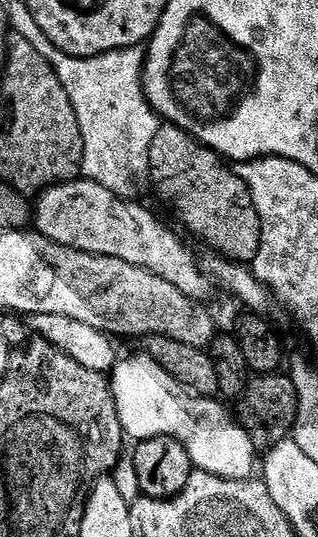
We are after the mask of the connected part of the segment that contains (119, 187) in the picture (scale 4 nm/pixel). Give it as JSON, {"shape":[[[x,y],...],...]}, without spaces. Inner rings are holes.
{"shape":[[[32,25],[26,26],[23,34],[35,49],[51,66],[57,70],[59,81],[63,89],[71,97],[71,105],[75,115],[79,117],[79,129],[83,137],[83,165],[81,175],[86,179],[103,185],[103,189],[111,189],[111,193],[121,196],[122,199],[133,199],[136,191],[141,187],[143,180],[149,173],[149,150],[151,141],[155,141],[155,133],[159,126],[159,116],[145,98],[143,86],[143,72],[145,70],[144,46],[124,47],[121,51],[108,51],[105,55],[94,55],[91,59],[77,59],[73,55],[63,53],[43,33],[43,29]]]}

